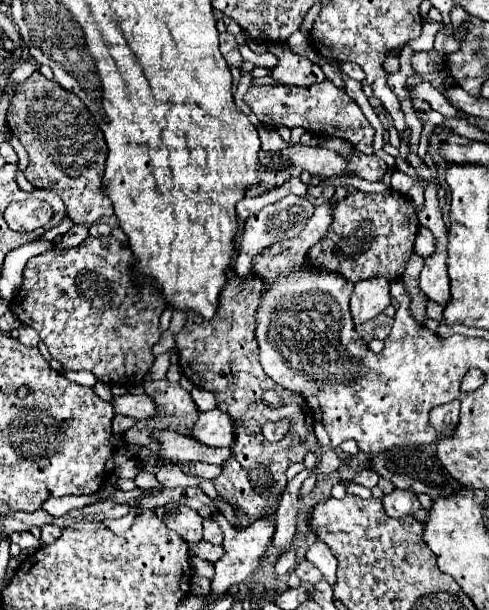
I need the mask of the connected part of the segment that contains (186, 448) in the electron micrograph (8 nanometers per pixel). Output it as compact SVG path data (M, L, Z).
M156 431L156 439L164 443L164 451L160 451L162 461L184 463L184 461L200 461L212 465L224 465L232 459L232 451L228 447L208 447L192 437L176 435L176 431Z

